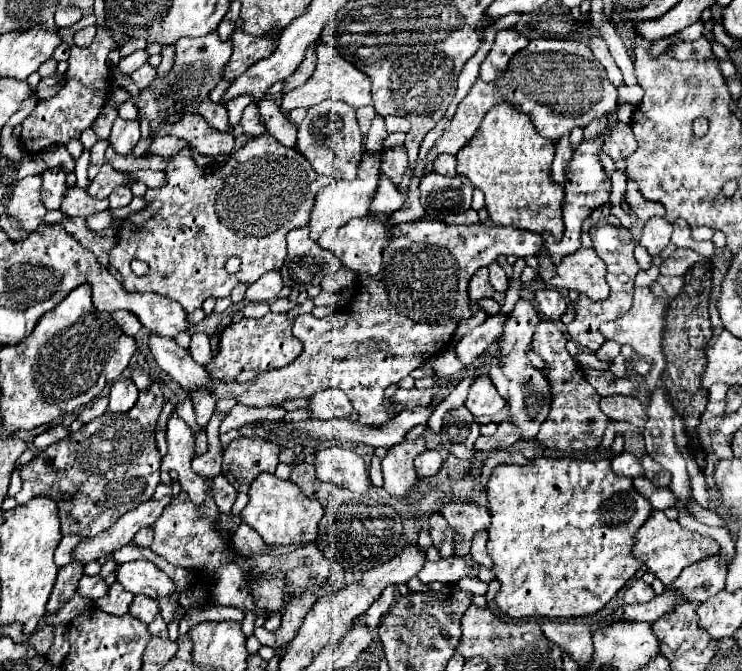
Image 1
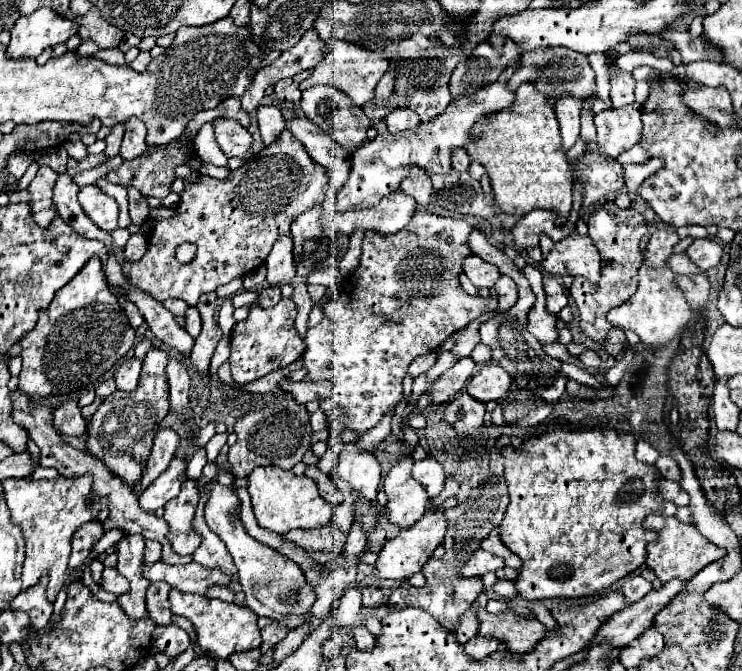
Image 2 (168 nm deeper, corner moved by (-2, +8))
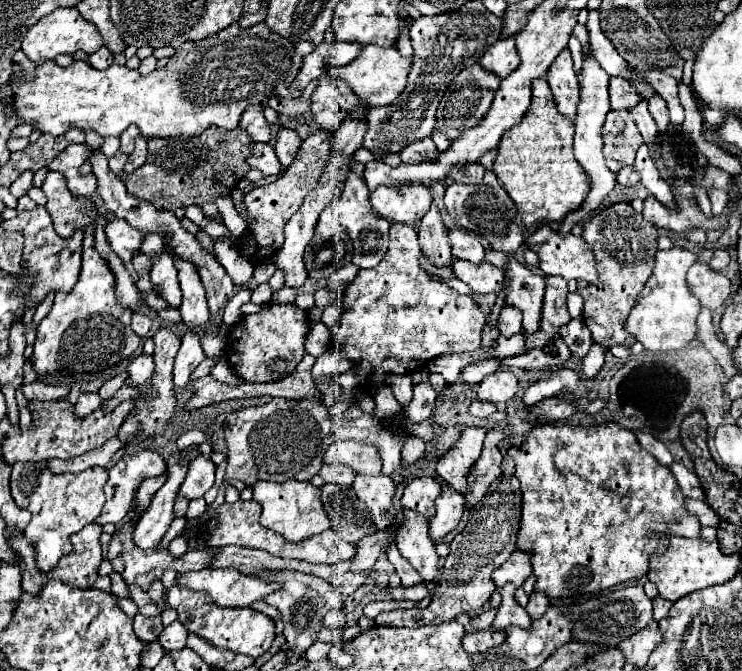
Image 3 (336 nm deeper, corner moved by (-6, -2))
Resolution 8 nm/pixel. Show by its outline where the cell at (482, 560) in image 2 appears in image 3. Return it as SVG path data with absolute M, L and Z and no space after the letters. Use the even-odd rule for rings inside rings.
M517 550L515 554L511 554L511 558L503 566L493 570L493 582L495 582L495 586L505 586L507 582L511 582L515 586L521 586L523 580L531 574L533 574L531 572L531 562L527 560L527 554Z

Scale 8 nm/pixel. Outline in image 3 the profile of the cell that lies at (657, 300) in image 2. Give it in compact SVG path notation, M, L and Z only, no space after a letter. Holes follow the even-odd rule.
M673 246L669 250L657 250L653 274L649 276L643 292L637 296L637 304L633 306L623 326L627 332L635 336L635 340L639 340L645 346L645 350L671 352L671 350L683 348L695 338L695 330L697 330L695 320L701 310L701 304L691 294L685 282L685 274L689 266L695 264L695 260L697 260L697 254L687 248Z

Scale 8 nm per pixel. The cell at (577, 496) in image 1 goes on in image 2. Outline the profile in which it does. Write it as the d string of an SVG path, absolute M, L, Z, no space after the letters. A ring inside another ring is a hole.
M555 428L549 430L537 438L529 438L521 444L521 448L513 448L513 446L505 446L503 448L503 458L505 458L505 480L507 480L507 488L509 488L509 506L505 512L505 518L499 526L501 530L501 540L503 544L515 552L521 560L523 560L523 568L519 572L519 578L515 582L515 588L519 592L519 596L523 600L543 600L543 598L581 598L581 596L591 596L601 592L603 588L611 586L613 582L617 582L619 578L631 574L633 570L637 570L639 566L645 564L645 556L647 556L647 540L645 540L645 530L643 530L643 520L649 514L665 514L665 516L675 516L677 514L677 506L667 502L665 498L661 498L659 494L659 480L661 474L657 472L657 468L653 464L645 464L639 462L635 458L635 436L627 434L627 432L619 432L615 428L577 428L577 430L565 430L565 428Z

